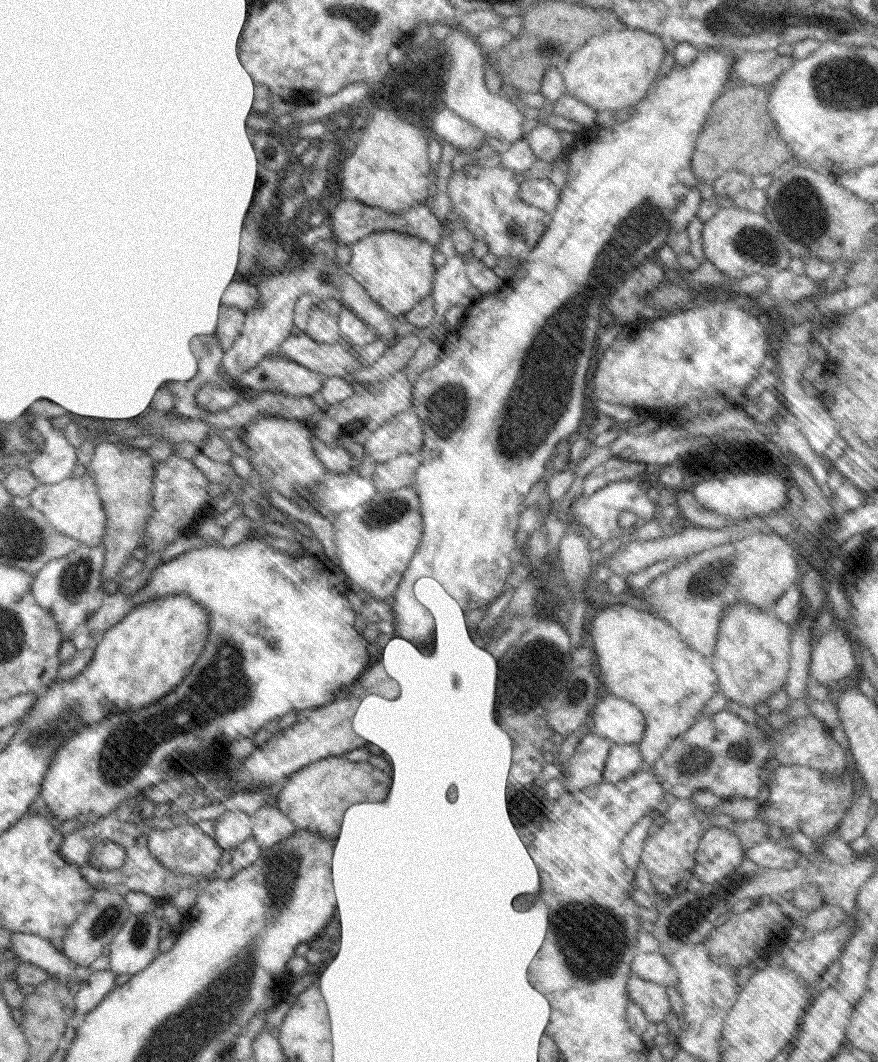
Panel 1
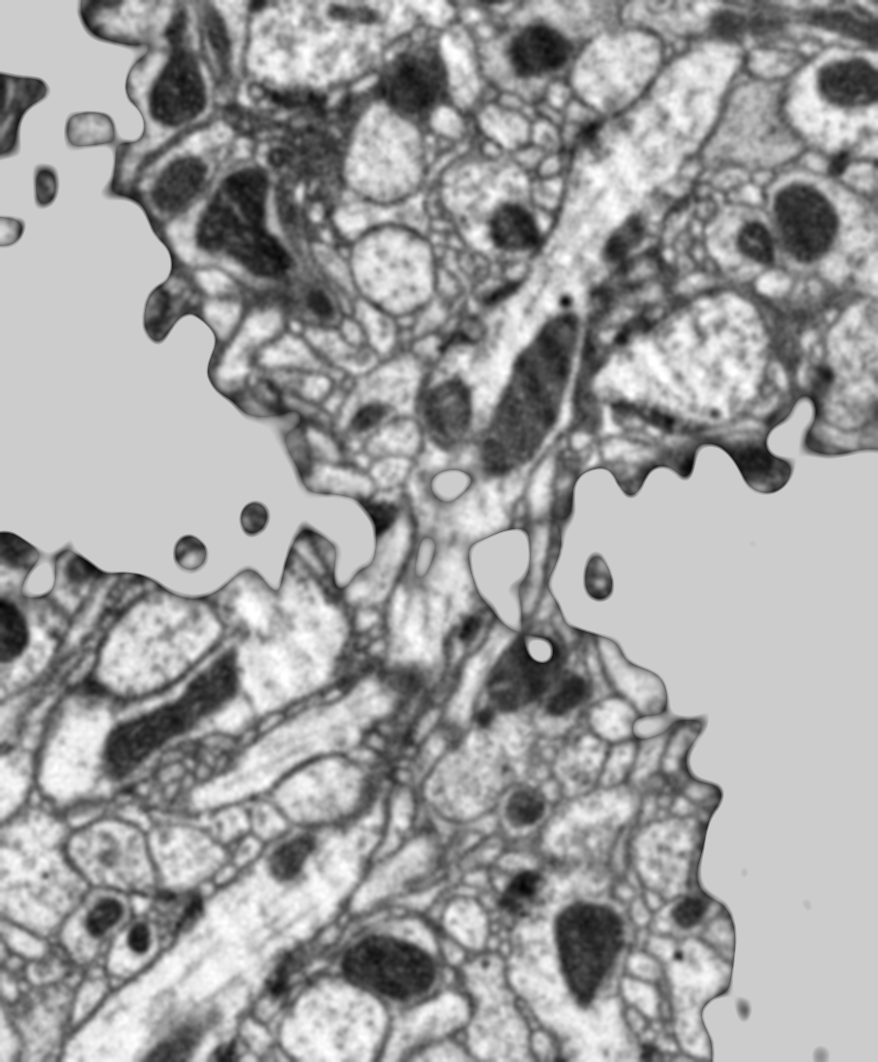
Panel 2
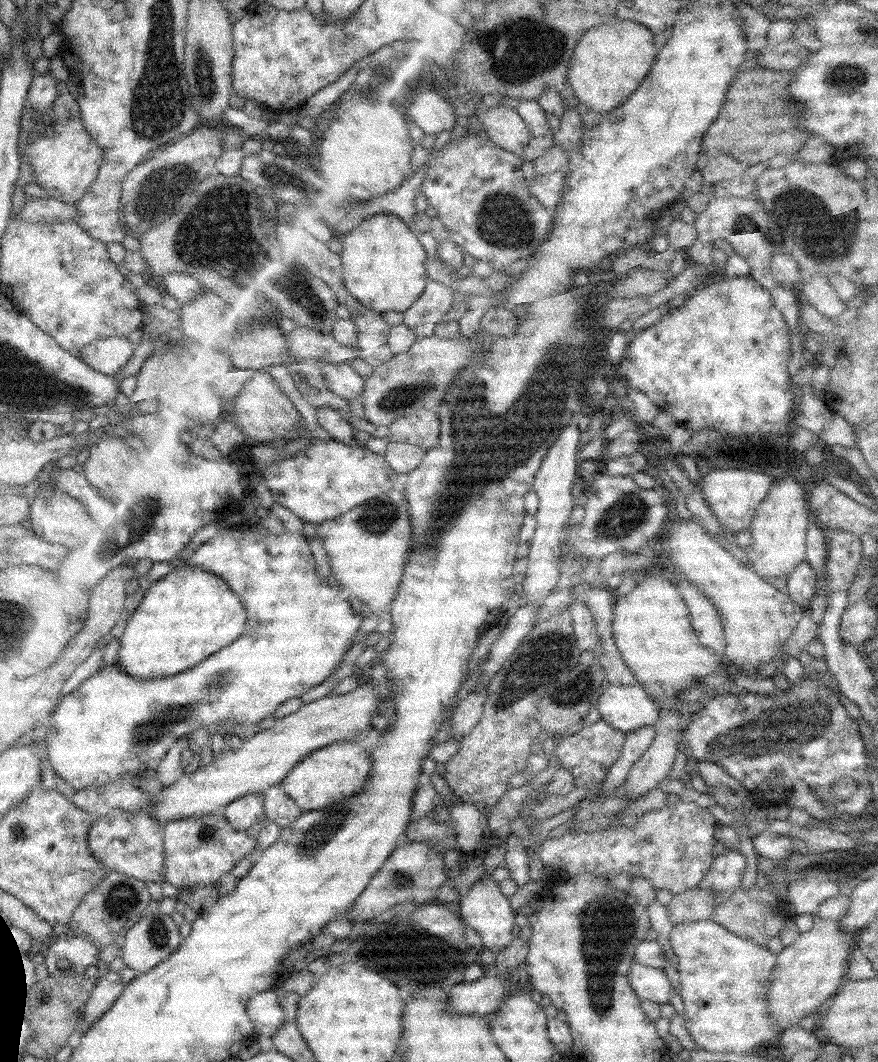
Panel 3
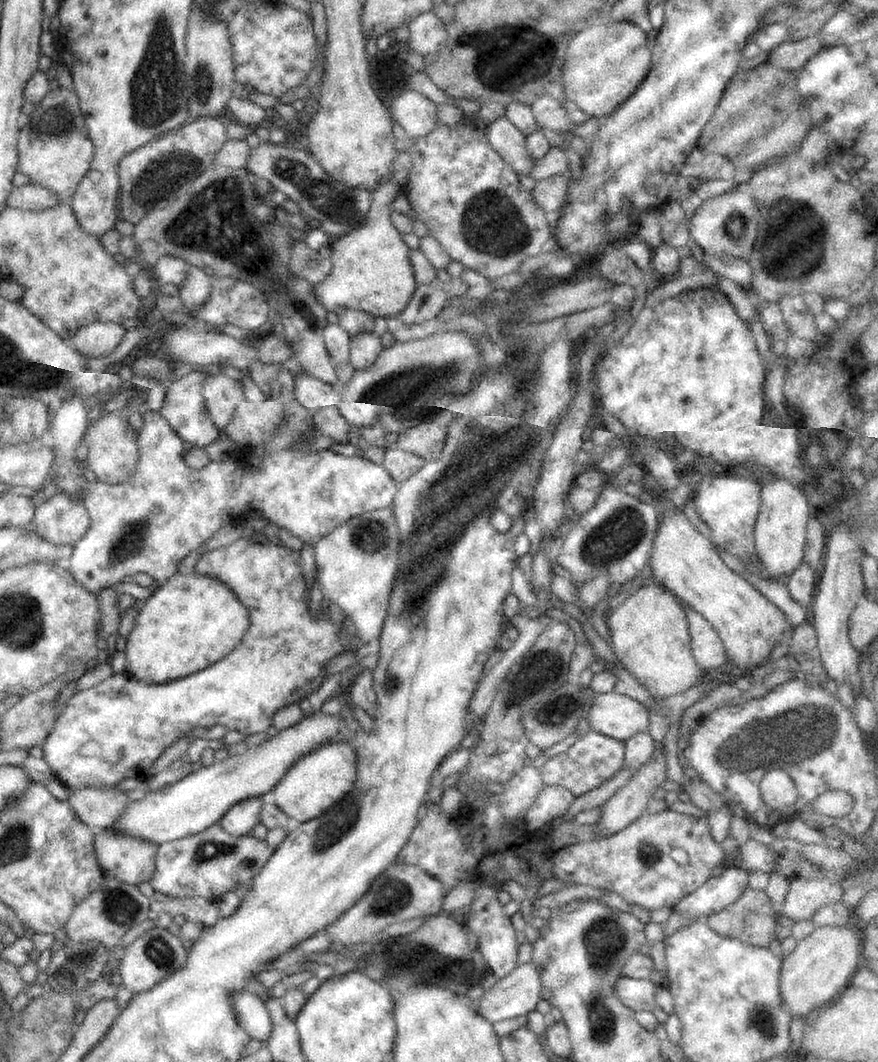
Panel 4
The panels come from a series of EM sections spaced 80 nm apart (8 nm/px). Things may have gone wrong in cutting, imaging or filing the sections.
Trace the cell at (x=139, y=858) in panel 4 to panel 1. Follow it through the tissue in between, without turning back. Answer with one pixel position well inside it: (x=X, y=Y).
(x=166, y=1026)

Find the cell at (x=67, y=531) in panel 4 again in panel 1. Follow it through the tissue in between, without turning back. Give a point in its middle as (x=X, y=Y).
(x=71, y=507)

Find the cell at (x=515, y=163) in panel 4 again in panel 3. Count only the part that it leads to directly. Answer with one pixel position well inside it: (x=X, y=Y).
(x=506, y=129)

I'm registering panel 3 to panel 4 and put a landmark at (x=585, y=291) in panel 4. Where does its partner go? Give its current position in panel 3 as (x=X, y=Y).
(x=621, y=281)

